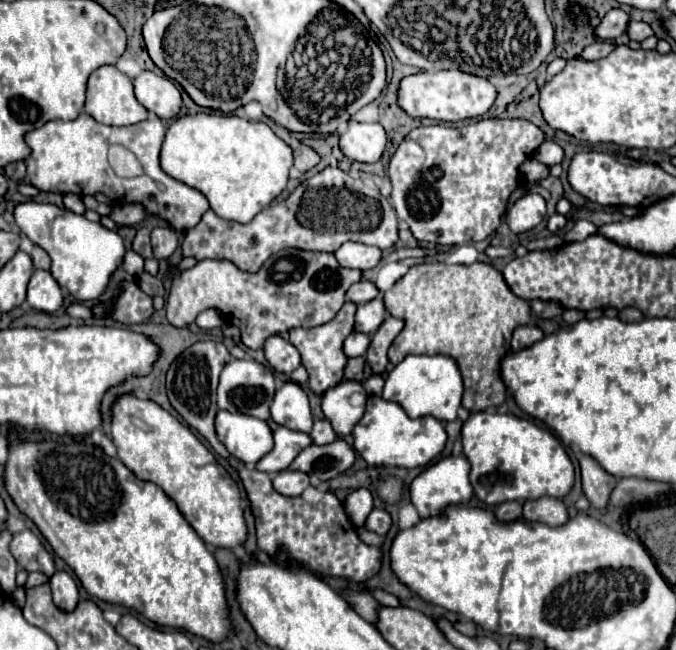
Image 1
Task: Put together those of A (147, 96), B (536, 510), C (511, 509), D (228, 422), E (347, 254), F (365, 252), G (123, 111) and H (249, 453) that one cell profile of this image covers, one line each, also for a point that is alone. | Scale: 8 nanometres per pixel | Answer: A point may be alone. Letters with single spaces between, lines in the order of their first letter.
A
B
C
D H
E F
G

